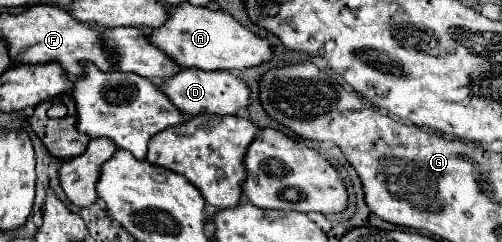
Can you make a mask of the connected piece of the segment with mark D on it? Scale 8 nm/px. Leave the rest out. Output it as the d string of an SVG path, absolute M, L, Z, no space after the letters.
M183 68L183 72L179 72L177 76L163 80L161 90L169 98L173 98L173 104L187 116L197 116L197 114L235 116L239 110L247 110L251 104L249 86L233 72L201 72L197 68Z

